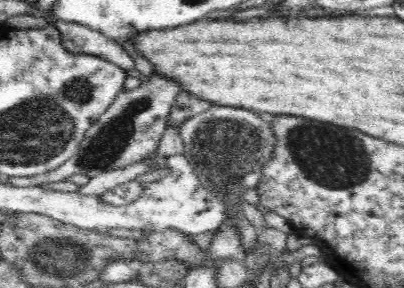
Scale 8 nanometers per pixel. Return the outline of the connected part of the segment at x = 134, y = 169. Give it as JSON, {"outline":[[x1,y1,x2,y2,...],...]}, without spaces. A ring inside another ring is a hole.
{"outline":[[139,161,113,170,104,170,101,174,91,177,87,184,80,186,77,193,85,196,101,196,117,185,125,184,145,172,149,172,150,162]]}

